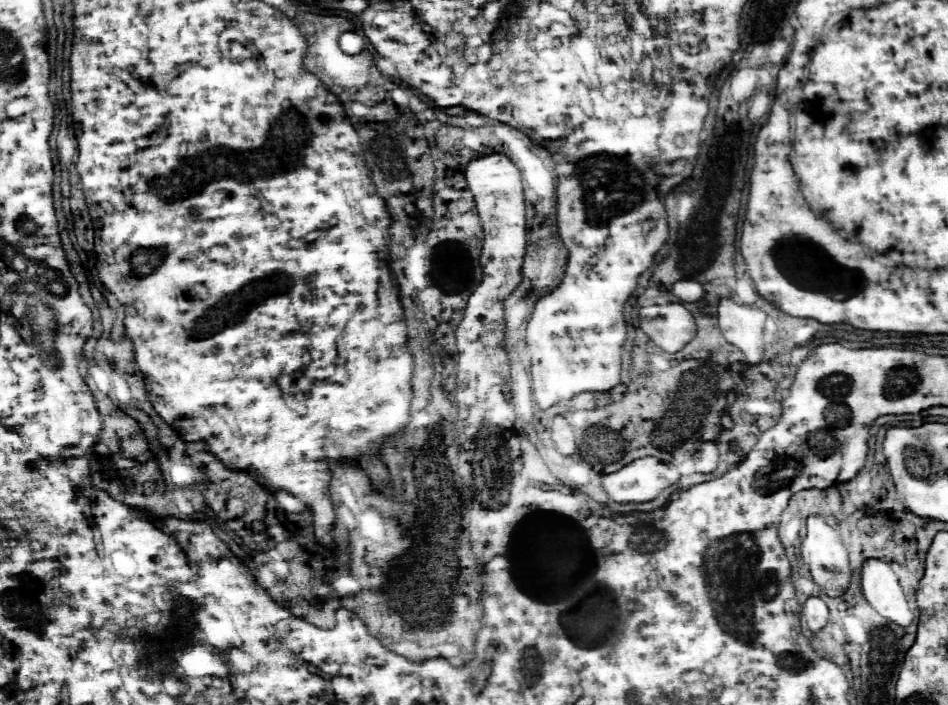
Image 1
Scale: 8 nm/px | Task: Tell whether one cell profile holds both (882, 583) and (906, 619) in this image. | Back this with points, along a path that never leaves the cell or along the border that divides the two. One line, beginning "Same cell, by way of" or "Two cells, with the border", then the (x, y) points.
Same cell, by way of (890, 601)

